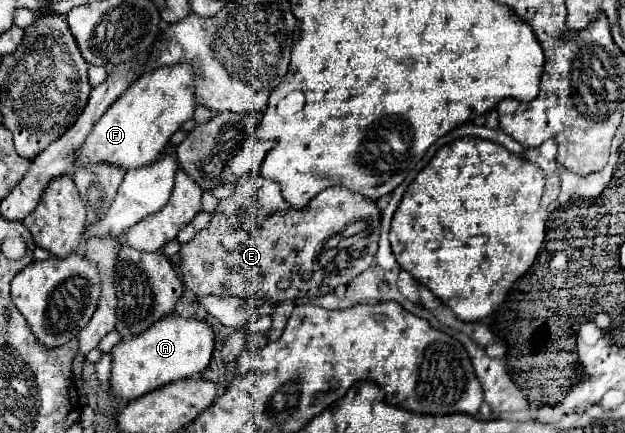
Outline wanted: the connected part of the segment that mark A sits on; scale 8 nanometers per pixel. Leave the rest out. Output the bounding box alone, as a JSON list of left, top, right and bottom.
[110,314,214,402]

